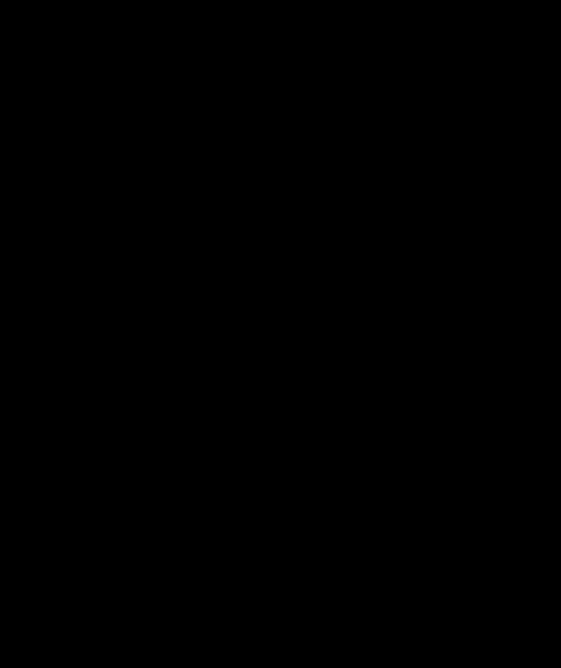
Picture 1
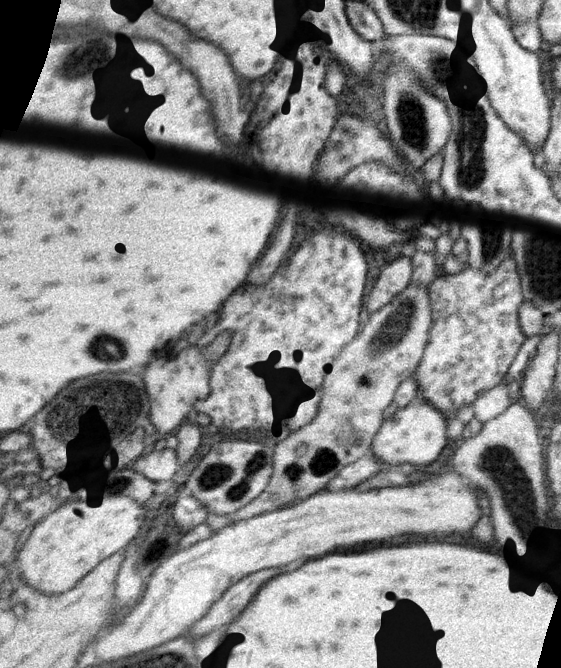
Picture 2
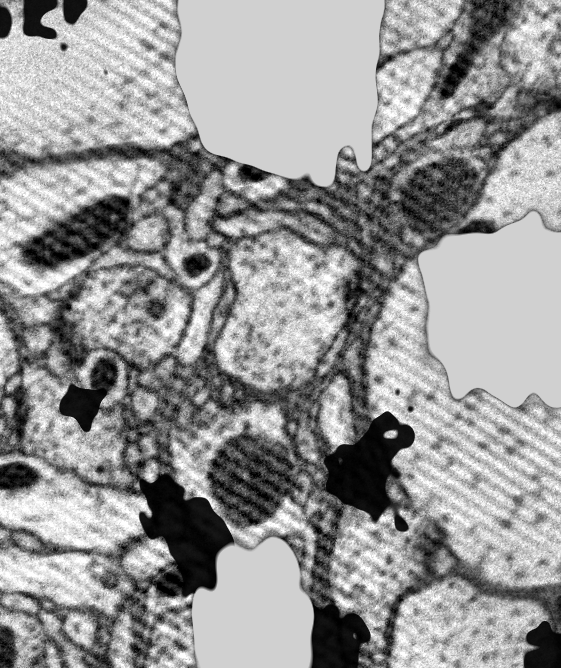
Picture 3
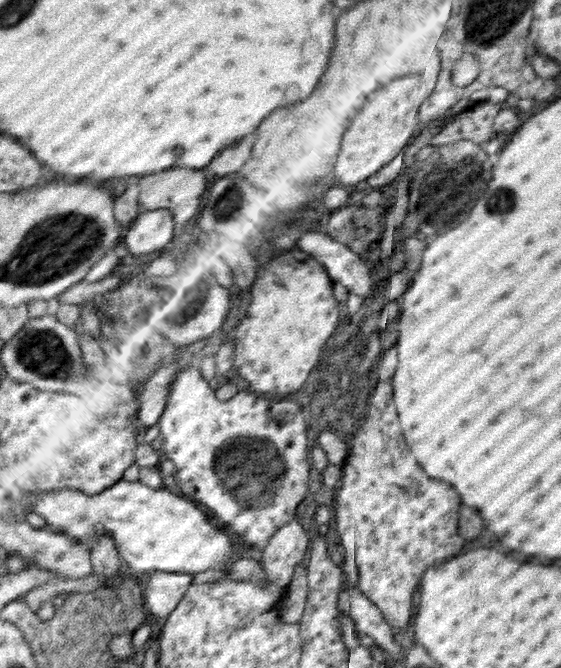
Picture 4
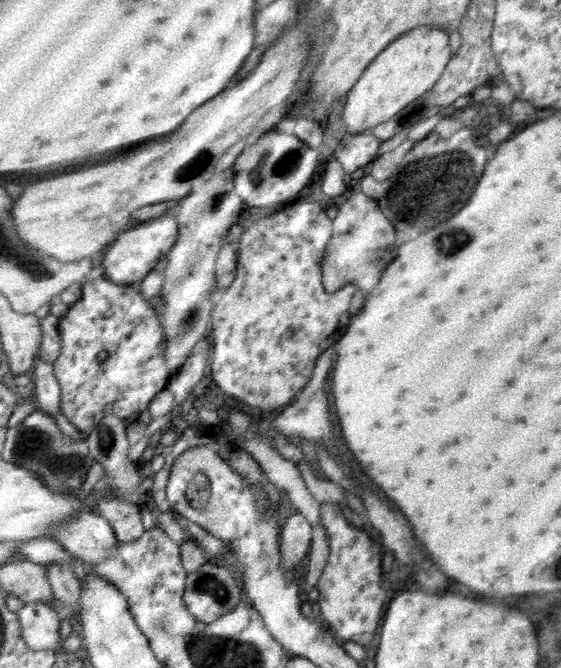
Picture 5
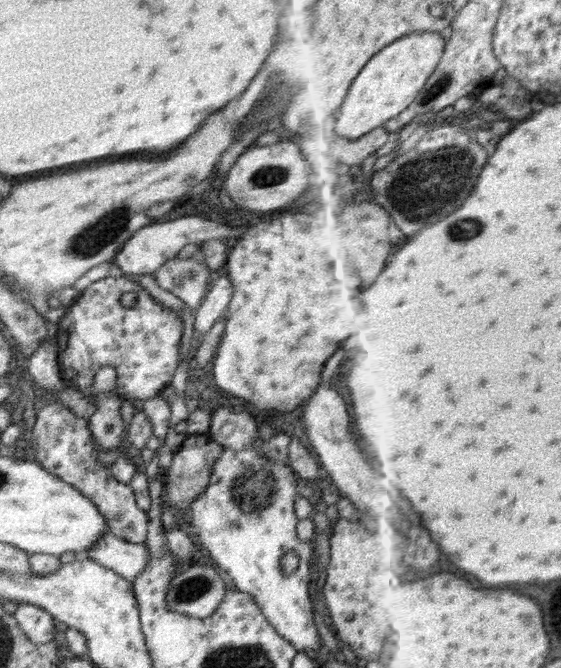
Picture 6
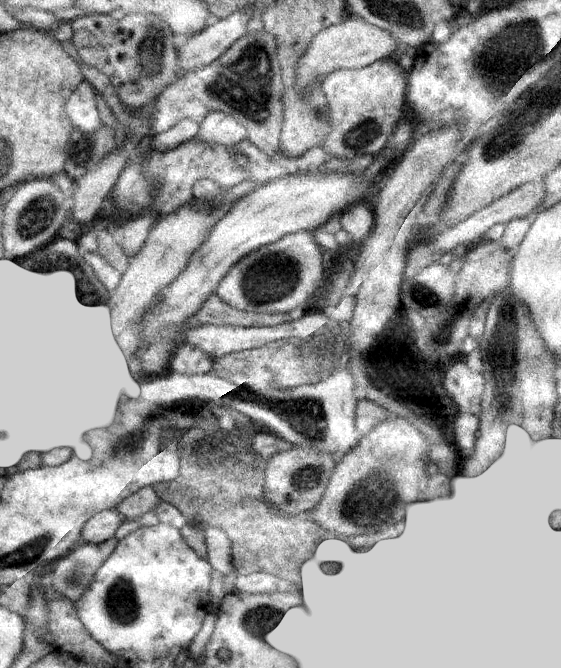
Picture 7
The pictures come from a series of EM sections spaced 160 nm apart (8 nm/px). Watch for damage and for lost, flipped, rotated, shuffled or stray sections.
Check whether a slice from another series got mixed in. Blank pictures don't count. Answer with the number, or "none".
7

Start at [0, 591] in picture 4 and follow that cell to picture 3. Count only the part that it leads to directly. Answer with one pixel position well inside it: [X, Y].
[81, 627]

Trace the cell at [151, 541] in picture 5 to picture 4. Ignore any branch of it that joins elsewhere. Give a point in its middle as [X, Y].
[226, 638]

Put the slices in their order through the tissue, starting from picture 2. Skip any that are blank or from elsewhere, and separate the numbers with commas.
2, 5, 6, 3, 4

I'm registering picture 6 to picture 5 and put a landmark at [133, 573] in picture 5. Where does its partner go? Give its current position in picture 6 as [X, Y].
[134, 581]

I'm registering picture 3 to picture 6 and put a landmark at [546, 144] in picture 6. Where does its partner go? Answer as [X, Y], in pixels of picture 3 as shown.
[547, 152]

